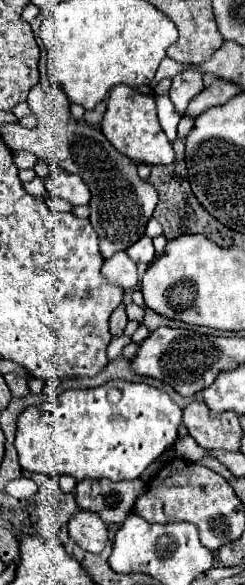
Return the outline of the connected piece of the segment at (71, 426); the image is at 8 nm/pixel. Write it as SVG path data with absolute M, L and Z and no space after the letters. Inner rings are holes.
M112 380L104 386L90 390L66 390L58 395L54 402L44 402L38 406L26 408L18 416L18 432L16 432L16 450L20 466L28 472L42 472L50 478L58 478L60 474L70 474L78 480L86 478L108 478L112 482L118 480L134 480L138 478L148 464L160 458L166 450L170 450L178 440L178 426L182 424L182 408L162 390L150 384L134 384L124 380ZM112 388L122 390L122 398L118 404L110 404L106 392Z

